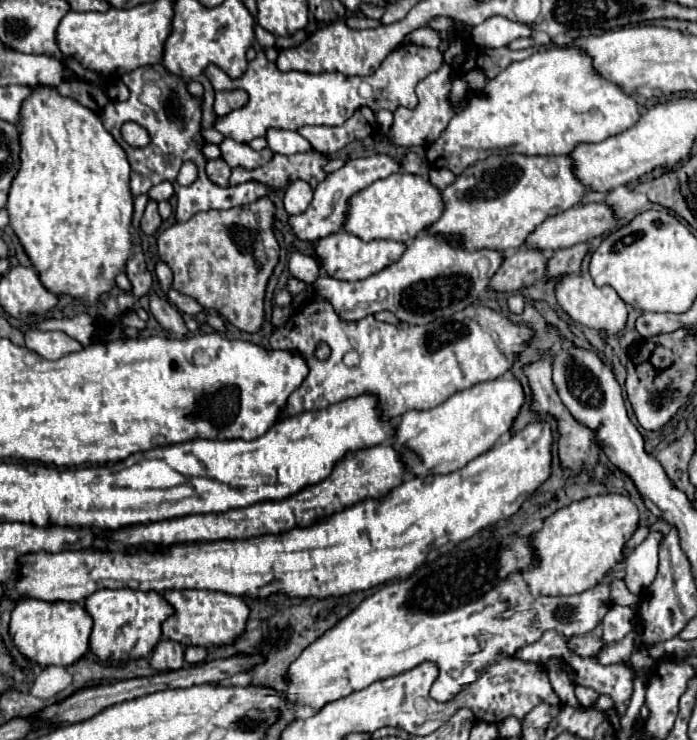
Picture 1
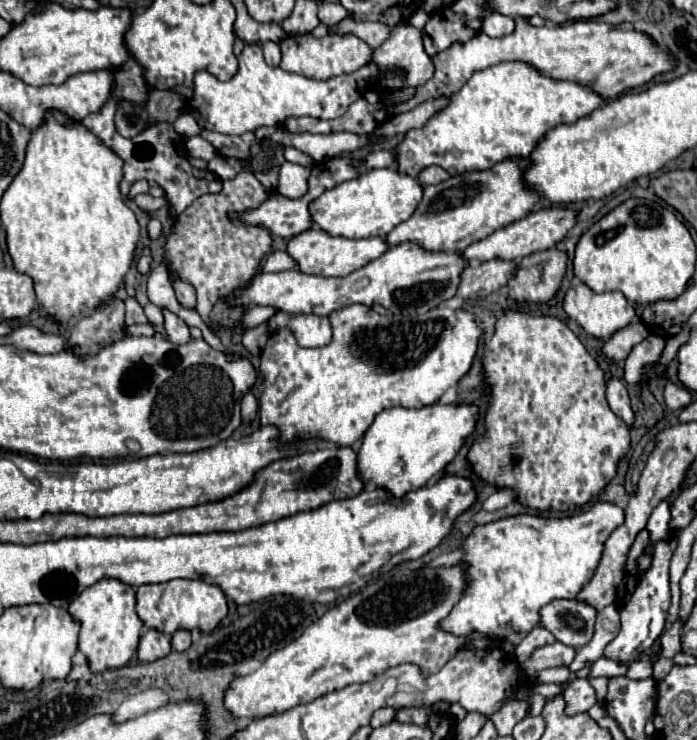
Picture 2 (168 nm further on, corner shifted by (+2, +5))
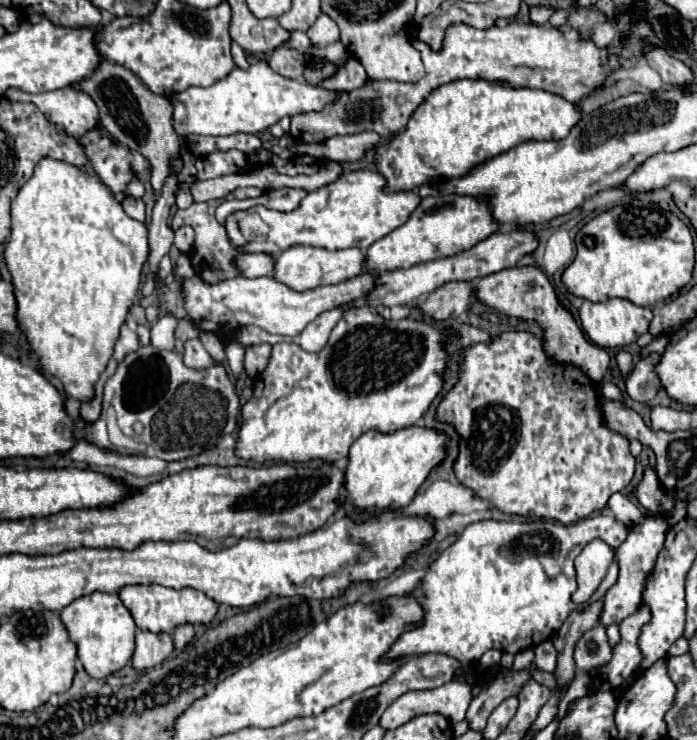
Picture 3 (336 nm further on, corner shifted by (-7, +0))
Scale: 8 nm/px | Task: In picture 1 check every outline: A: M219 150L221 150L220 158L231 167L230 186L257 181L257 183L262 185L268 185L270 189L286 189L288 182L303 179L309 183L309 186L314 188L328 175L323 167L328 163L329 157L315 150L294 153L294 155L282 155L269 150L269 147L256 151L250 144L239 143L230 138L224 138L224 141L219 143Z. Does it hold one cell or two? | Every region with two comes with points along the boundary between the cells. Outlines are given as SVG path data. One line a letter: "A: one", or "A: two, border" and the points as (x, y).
A: two, border (274, 152), (267, 162), (255, 168), (246, 168), (244, 166), (233, 166), (231, 168)

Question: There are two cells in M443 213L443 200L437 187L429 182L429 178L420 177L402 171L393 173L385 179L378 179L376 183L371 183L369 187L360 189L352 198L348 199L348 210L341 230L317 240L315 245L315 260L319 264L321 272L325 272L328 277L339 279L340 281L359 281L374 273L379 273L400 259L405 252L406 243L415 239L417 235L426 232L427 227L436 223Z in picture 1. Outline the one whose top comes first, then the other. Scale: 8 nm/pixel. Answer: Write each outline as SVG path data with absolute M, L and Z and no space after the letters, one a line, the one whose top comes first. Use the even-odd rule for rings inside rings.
M401 170L400 173L393 173L385 179L378 179L376 183L360 189L348 199L343 228L362 241L386 239L406 244L417 235L426 232L427 227L432 226L432 223L436 223L441 217L441 213L443 213L441 193L429 182L429 178Z
M342 228L324 239L317 240L317 245L314 248L315 260L317 260L321 272L325 272L328 277L333 277L333 279L353 282L379 273L391 263L395 263L405 252L406 244L386 239L366 242L351 235L351 233L347 233Z

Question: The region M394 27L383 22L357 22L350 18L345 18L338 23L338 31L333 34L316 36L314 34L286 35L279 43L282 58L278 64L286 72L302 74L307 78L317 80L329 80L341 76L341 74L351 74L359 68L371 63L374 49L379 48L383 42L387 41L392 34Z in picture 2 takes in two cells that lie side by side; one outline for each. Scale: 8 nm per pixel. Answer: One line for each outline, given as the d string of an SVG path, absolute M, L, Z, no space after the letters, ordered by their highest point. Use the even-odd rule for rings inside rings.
M345 18L338 23L338 33L343 34L356 34L363 41L367 42L371 48L377 49L383 42L387 41L392 34L394 27L388 26L383 22L357 22L352 21L350 18Z
M338 32L322 36L310 33L286 35L279 46L282 58L280 58L278 66L282 70L317 80L329 80L329 78L341 76L341 74L356 72L359 68L371 63L374 51L374 48L371 48L358 35L350 33L340 35Z

